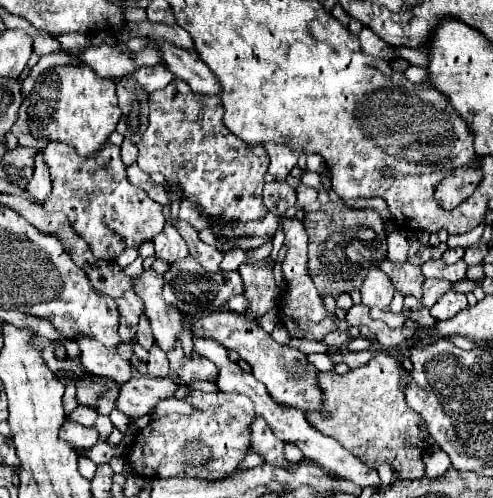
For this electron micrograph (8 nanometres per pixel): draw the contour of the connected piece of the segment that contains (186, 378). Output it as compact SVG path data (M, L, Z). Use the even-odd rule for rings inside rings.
M192 352L190 358L184 358L184 360L187 361L179 370L178 377L186 384L196 382L196 380L214 380L218 374L215 364L210 360L200 358L196 352Z

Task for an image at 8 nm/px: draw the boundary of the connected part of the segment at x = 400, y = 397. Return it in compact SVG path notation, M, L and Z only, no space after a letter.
M384 352L376 354L366 366L348 370L346 374L338 374L334 370L318 372L316 382L324 394L322 406L320 406L320 410L304 412L304 416L308 418L308 422L312 422L312 426L316 426L316 430L338 440L352 456L360 458L360 462L364 462L366 466L378 468L380 464L390 464L398 478L410 478L410 480L424 478L422 454L426 450L424 438L428 436L428 430L426 430L426 426L420 428L420 424L424 424L424 420L420 420L420 414L416 414L412 408L408 408L404 392L400 392L400 388L398 388L398 382L400 380L408 382L408 378L410 376L406 370L400 368L400 362Z

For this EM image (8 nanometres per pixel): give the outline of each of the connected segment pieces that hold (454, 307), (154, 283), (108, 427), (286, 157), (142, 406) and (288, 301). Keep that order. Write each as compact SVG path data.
M446 292L432 308L430 308L430 314L436 318L436 320L448 320L452 316L456 316L460 310L464 310L468 306L466 302L466 294L462 292Z
M150 266L144 268L140 276L134 276L132 286L136 286L136 294L140 294L140 300L144 304L144 314L150 320L156 344L164 352L172 350L174 344L178 342L178 332L182 330L182 314L180 310L176 310L176 306L164 302L162 298L164 276Z
M98 416L94 428L100 432L100 440L106 440L110 436L110 432L112 432L112 422L110 422L108 416Z
M268 142L268 144L264 144L264 148L270 156L270 174L274 174L276 180L284 182L286 176L290 174L290 170L296 166L298 154L292 154L292 150L288 150L288 146L278 144L278 142Z
M136 374L122 386L116 408L132 418L146 416L150 410L154 410L158 402L166 398L174 398L178 386L180 386L178 380L174 380L172 376L152 378L152 376Z
M284 220L282 222L284 234L286 234L286 246L288 254L282 260L282 270L284 270L284 280L288 284L288 292L282 294L280 298L280 322L288 330L290 338L302 338L302 340L316 340L320 342L326 334L336 330L336 318L328 314L322 296L318 294L310 274L308 274L308 234L304 230L304 224L300 220Z

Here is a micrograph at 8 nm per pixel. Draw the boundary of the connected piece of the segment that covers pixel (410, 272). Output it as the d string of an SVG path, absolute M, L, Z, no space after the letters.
M380 262L380 268L390 276L394 288L402 294L412 294L416 296L418 300L422 298L422 282L424 282L424 276L422 276L422 270L420 266L414 266L410 262L404 262L404 264L394 264L394 262Z

